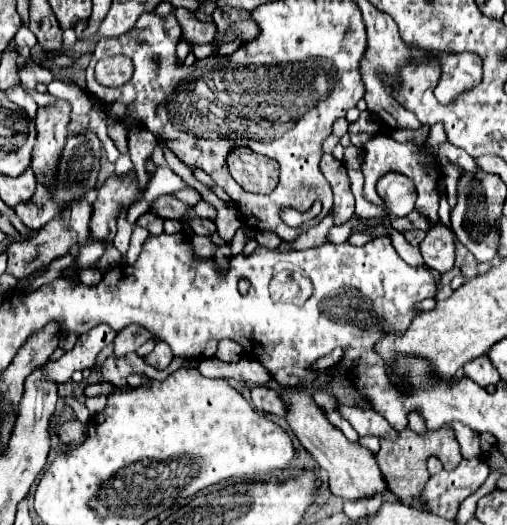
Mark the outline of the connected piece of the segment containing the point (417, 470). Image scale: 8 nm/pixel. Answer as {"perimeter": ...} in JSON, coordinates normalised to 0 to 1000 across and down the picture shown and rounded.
{"perimeter":[[[870,815],[858,823],[842,823],[842,827],[819,827],[815,819],[795,819],[787,823],[787,834],[779,842],[771,838],[751,838],[751,857],[740,865],[740,876],[767,922],[767,933],[779,937],[783,945],[791,945],[791,952],[799,960],[815,960],[819,968],[830,968],[819,952],[830,941],[838,918],[846,914],[846,899],[842,899],[842,872],[846,869],[862,869],[878,895],[893,895],[905,876],[909,876],[909,857],[905,857],[905,842],[901,830],[890,815]]]}

